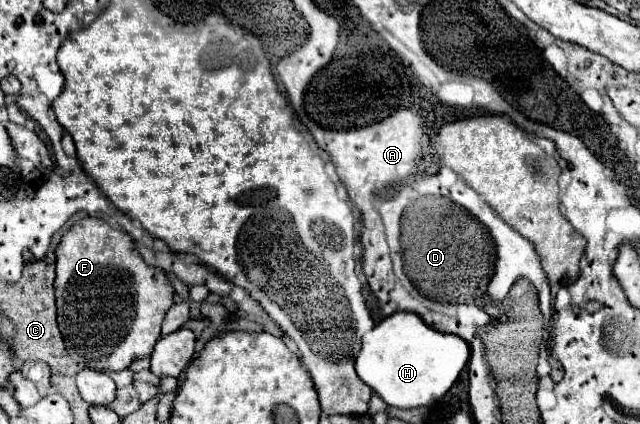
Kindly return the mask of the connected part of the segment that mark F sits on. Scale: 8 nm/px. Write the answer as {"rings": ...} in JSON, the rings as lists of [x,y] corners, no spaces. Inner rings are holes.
{"rings":[[[83,218],[63,234],[57,250],[57,322],[69,356],[83,368],[99,372],[125,370],[131,362],[149,358],[155,342],[161,338],[161,322],[173,306],[173,286],[165,272],[145,264],[133,238],[99,218]]]}

